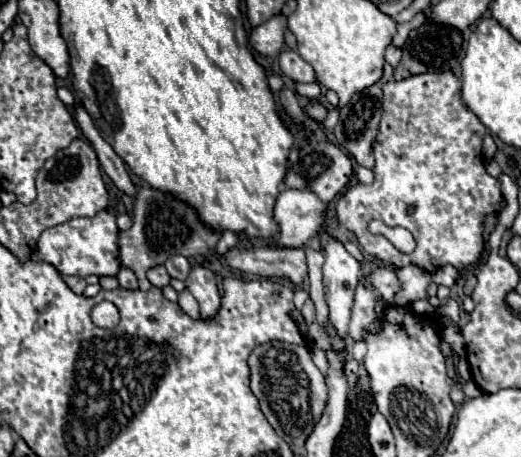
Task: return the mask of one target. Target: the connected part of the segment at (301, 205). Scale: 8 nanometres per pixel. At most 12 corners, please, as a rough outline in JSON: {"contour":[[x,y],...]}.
{"contour":[[283,189],[269,247],[297,249],[317,235],[325,205]]}

